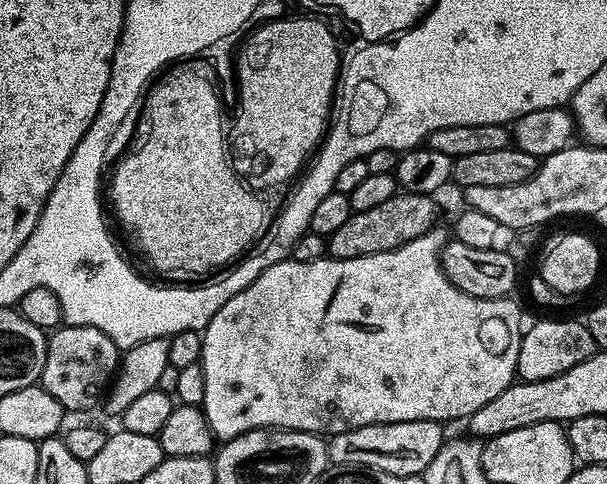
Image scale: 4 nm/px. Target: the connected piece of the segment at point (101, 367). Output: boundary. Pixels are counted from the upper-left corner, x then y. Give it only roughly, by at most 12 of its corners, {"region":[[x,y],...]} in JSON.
{"region":[[92,326],[49,333],[40,386],[99,407],[120,349]]}

